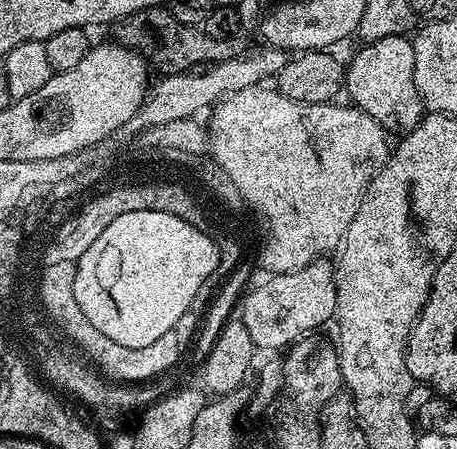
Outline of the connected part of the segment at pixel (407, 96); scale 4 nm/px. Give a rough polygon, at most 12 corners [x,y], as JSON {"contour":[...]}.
{"contour":[[366,42],[345,69],[350,104],[388,131],[418,127],[414,44]]}

